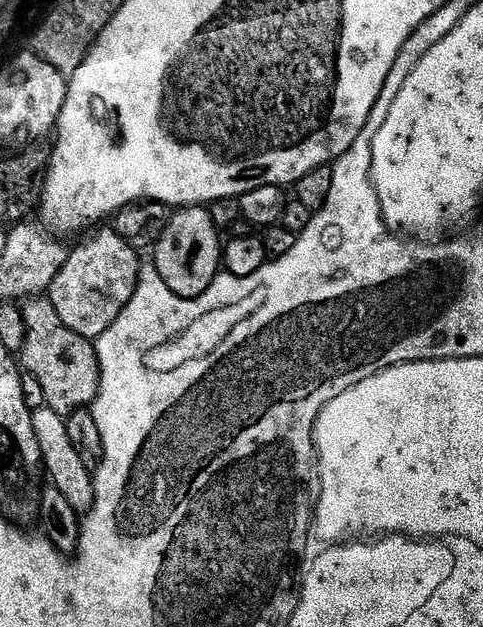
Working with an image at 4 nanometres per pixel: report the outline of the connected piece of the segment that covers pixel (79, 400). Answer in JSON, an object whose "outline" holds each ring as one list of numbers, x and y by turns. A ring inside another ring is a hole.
{"outline":[[29,297,24,304,24,347,20,354,18,350,19,365,36,377,48,401,45,403,51,409,69,412,79,406,91,407,96,393,100,391,100,365,95,345,62,324,51,297]]}

